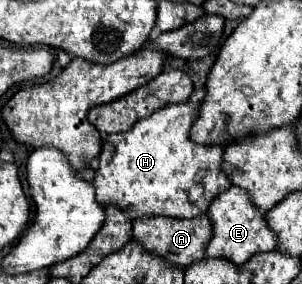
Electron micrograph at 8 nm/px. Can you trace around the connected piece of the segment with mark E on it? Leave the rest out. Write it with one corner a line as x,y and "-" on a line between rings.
231,185
227,191
217,195
211,201
209,215
213,215
213,243
209,243
207,257
225,255
225,259
233,259
233,263
241,265
251,255
271,251
279,243
277,233
271,231
271,227
267,225
267,213
255,207
255,203
243,187

